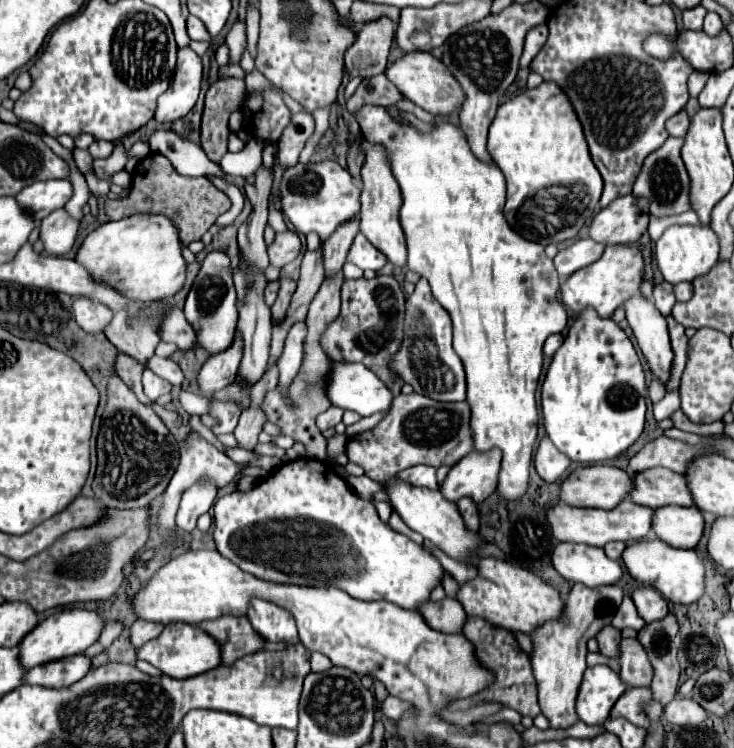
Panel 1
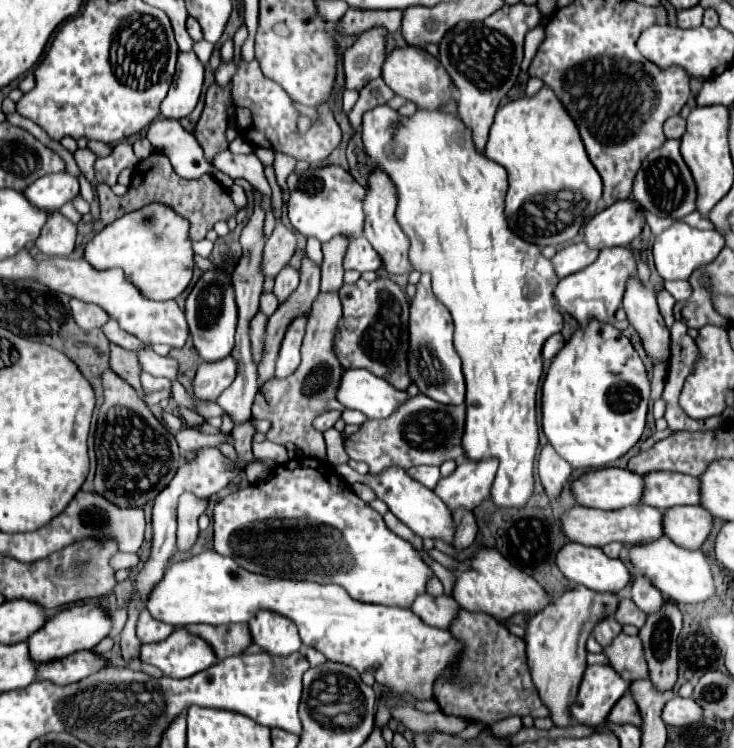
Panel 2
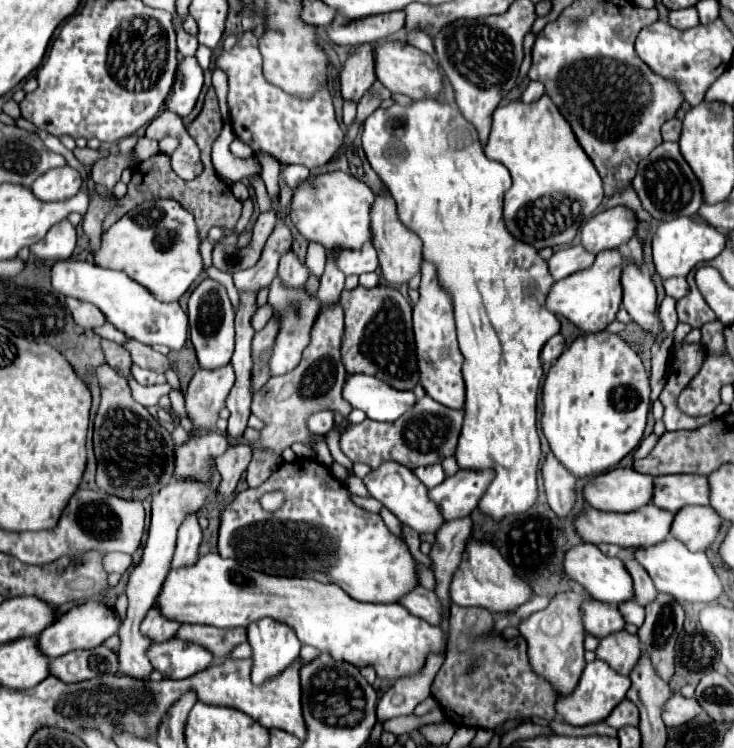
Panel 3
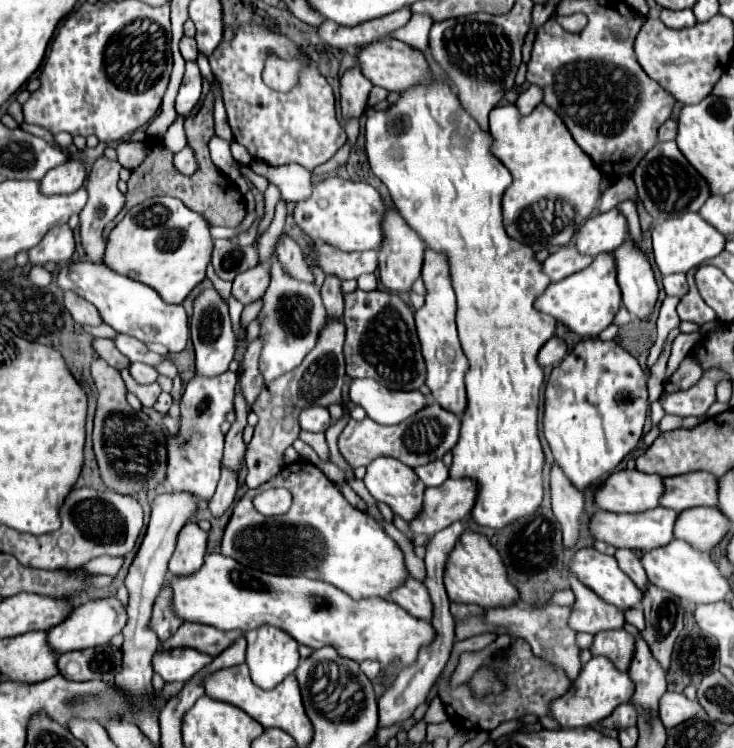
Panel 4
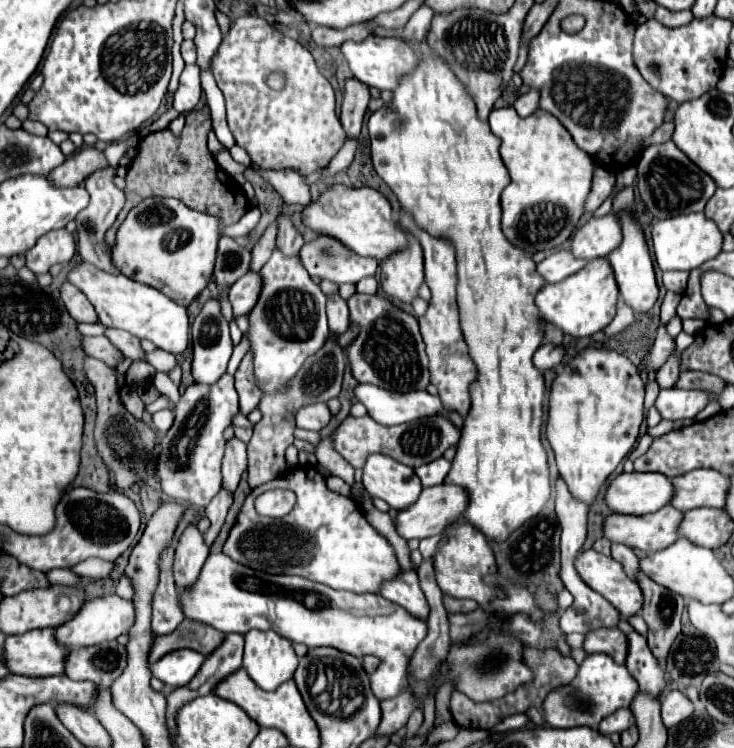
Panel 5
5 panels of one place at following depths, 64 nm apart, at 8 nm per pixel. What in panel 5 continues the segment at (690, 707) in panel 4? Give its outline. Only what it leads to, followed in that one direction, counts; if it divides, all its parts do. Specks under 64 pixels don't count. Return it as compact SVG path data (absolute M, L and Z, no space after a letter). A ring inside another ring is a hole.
M678 690L668 692L664 696L664 700L660 700L660 708L662 708L662 720L664 720L666 728L676 726L678 722L686 720L694 712L692 702L682 692L678 692Z

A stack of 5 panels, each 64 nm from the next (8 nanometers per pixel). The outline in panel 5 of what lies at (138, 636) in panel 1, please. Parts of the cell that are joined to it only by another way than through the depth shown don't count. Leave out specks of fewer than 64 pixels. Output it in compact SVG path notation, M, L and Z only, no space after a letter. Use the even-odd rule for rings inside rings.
M174 546L162 554L160 582L154 592L154 600L152 600L152 610L154 610L152 630L156 632L156 636L174 632L178 624L184 620L184 614L178 604L178 590L176 590L174 576L172 576L172 556L174 556Z

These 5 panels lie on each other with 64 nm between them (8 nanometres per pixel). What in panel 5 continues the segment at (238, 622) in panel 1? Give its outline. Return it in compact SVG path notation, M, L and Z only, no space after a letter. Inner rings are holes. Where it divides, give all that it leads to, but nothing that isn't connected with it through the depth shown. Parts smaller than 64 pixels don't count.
M184 618L184 622L176 628L176 632L154 638L150 662L156 662L164 654L168 654L172 650L180 650L180 648L190 648L204 656L210 656L224 642L224 638L226 638L224 632L220 632L208 624L200 624L200 622Z

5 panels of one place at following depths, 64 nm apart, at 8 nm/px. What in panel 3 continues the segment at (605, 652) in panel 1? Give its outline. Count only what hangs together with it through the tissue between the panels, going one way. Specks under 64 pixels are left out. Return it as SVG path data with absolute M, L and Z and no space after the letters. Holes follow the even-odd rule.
M588 600L584 606L584 628L588 634L596 636L598 640L604 636L610 636L614 632L620 632L624 628L624 620L616 606L602 604L598 600Z

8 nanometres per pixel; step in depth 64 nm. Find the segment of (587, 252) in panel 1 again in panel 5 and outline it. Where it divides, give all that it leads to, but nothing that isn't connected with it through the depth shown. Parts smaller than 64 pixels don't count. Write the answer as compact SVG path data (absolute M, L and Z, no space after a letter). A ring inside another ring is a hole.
M558 250L544 258L538 264L538 274L546 278L546 282L560 282L578 270L582 270L588 264L588 260L578 260L570 250Z

